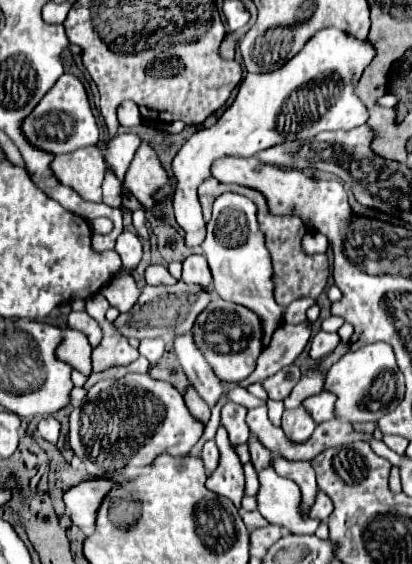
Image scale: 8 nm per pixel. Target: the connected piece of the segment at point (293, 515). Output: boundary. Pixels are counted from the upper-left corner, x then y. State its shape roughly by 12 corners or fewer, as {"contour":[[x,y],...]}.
{"contour":[[257,472],[257,510],[293,534],[315,534],[319,520],[299,514],[295,482]]}

